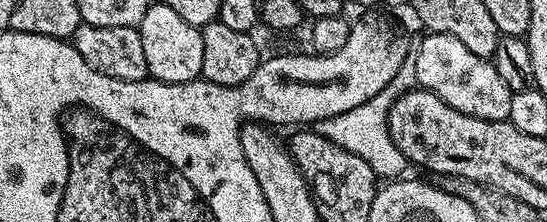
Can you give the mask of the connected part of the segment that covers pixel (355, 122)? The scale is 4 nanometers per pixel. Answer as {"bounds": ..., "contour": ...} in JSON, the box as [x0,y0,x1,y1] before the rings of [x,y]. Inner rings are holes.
{"bounds":[314,64,417,179],"contour":[[[412,64],[405,65],[402,73],[394,80],[390,80],[390,84],[386,84],[386,88],[378,92],[378,96],[370,96],[366,104],[358,104],[358,108],[350,112],[342,112],[338,116],[330,116],[315,123],[314,129],[326,140],[346,148],[346,152],[354,152],[354,156],[362,156],[362,160],[366,160],[366,164],[370,164],[370,168],[376,173],[377,179],[399,179],[407,171],[404,169],[409,169],[410,163],[408,157],[397,148],[390,136],[388,113],[394,100],[398,100],[398,96],[402,96],[407,90],[415,89],[417,89],[416,67]]]}

